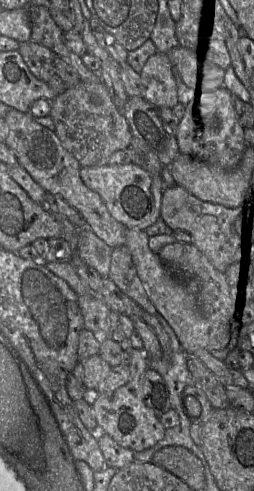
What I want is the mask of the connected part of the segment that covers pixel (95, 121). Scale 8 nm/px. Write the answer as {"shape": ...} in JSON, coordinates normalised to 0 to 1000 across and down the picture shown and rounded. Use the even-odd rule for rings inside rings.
{"shape":[[[315,167],[299,175],[264,177],[248,189],[220,193],[201,204],[193,238],[213,248],[209,267],[240,293],[299,322],[315,338],[417,336],[425,334],[425,322],[445,310],[465,303],[504,301],[520,285],[496,240],[476,224],[457,218],[402,167]]]}

